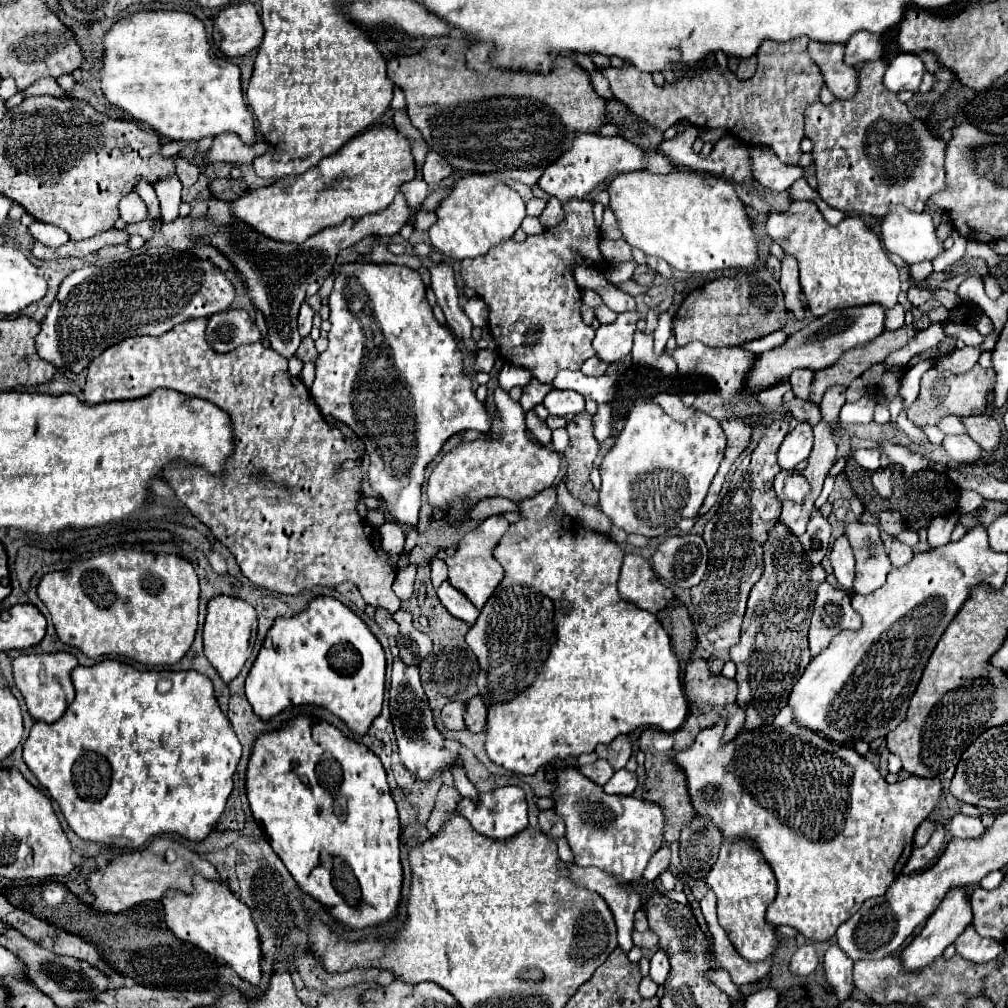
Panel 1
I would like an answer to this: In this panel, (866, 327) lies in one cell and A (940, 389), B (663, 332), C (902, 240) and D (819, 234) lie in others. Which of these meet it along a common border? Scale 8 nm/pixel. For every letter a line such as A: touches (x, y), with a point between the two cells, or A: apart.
A: apart
B: apart
C: apart
D: touches (852, 307)

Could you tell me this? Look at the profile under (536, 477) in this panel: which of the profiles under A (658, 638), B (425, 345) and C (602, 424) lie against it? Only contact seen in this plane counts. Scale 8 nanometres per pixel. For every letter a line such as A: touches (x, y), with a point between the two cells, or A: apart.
A: touches (536, 494)
B: touches (490, 425)
C: apart

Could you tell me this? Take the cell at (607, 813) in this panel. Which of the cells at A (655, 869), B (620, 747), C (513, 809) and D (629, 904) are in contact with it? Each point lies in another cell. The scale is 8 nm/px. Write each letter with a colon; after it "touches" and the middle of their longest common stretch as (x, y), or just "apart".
A: touches (650, 860)
B: apart
C: apart
D: touches (602, 871)

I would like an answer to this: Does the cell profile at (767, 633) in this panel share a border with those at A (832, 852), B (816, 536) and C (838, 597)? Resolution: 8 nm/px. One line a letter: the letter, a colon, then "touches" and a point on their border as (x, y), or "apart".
A: touches (758, 726)
B: touches (806, 553)
C: touches (810, 618)

